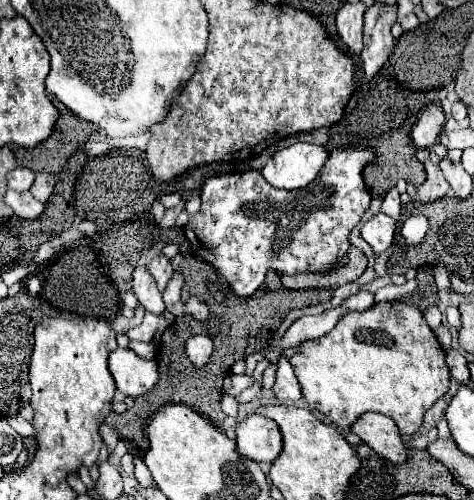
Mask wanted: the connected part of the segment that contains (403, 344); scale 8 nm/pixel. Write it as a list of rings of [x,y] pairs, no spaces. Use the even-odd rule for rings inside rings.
[[[415,293],[411,301],[375,303],[367,311],[343,315],[339,323],[331,329],[331,333],[301,343],[299,351],[289,361],[299,379],[303,399],[309,403],[309,407],[329,417],[337,429],[351,429],[353,421],[357,421],[359,415],[367,411],[377,411],[389,415],[397,423],[401,435],[417,433],[423,423],[423,413],[449,389],[445,351],[425,323],[419,301],[421,293]]]

